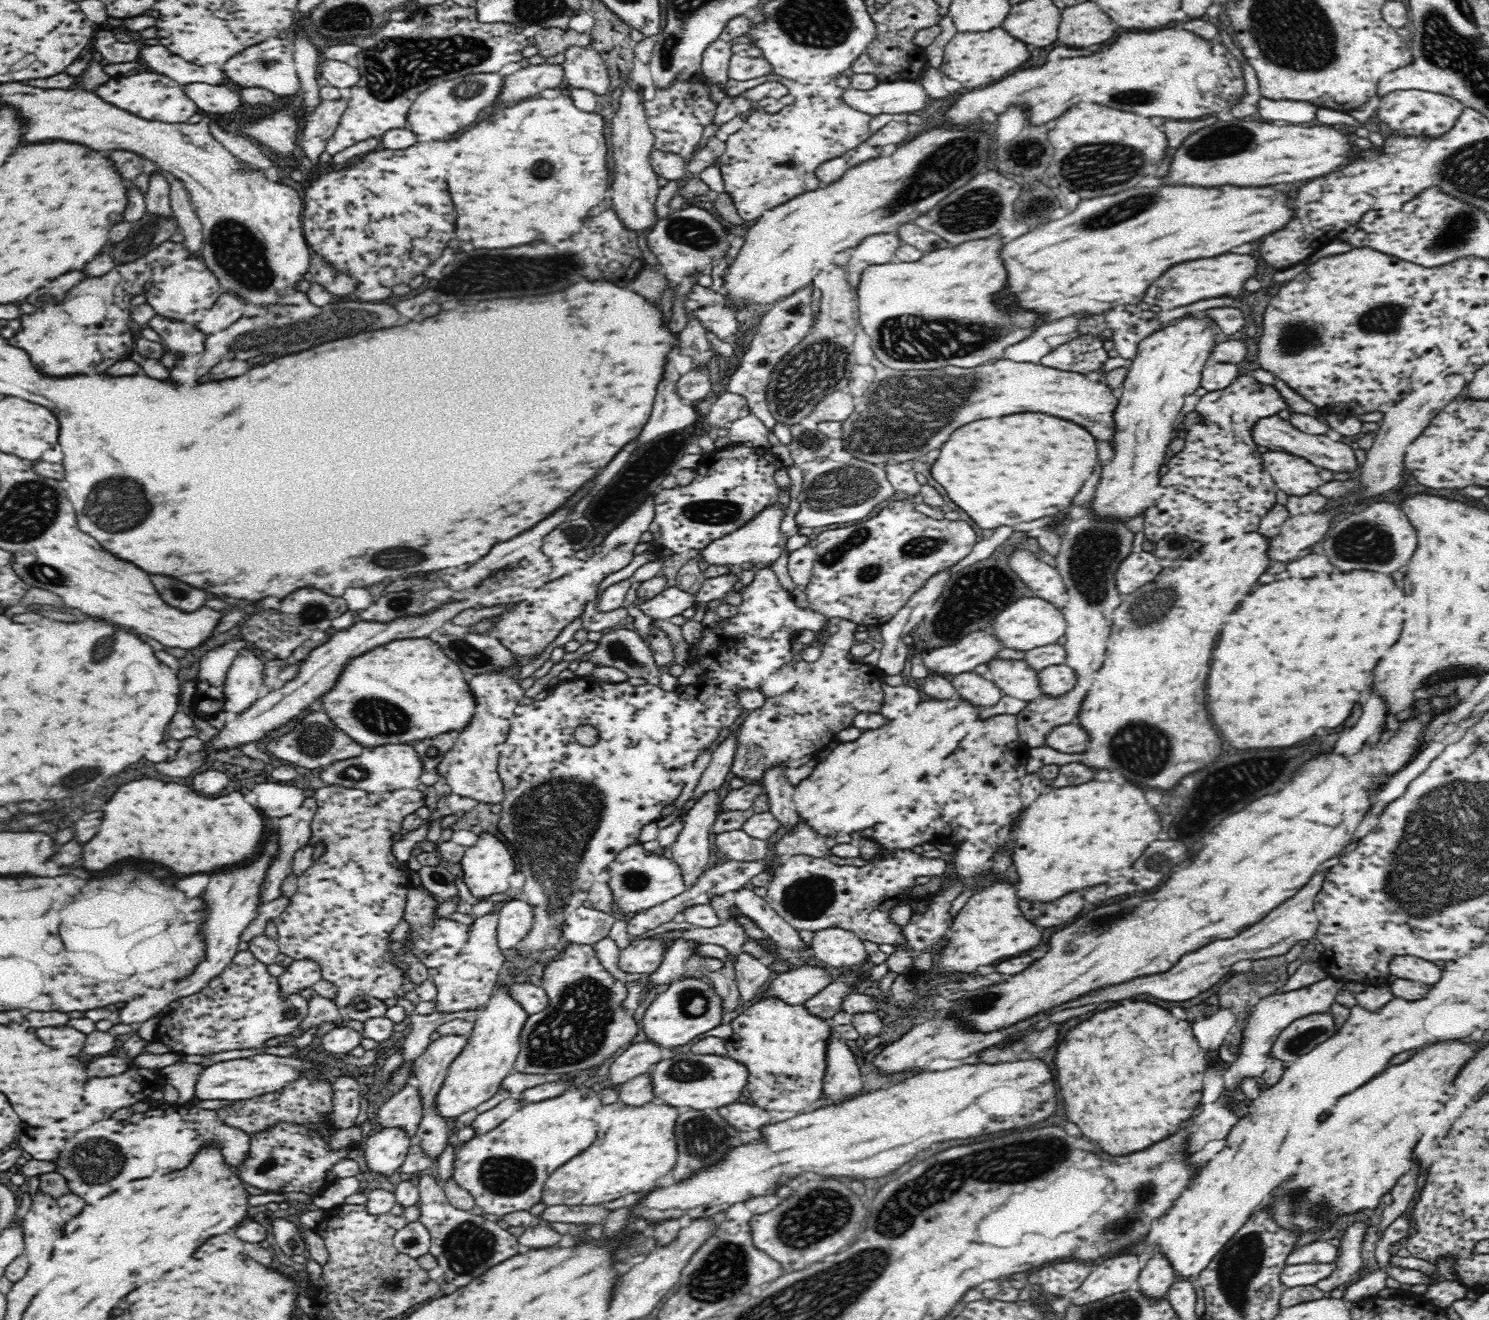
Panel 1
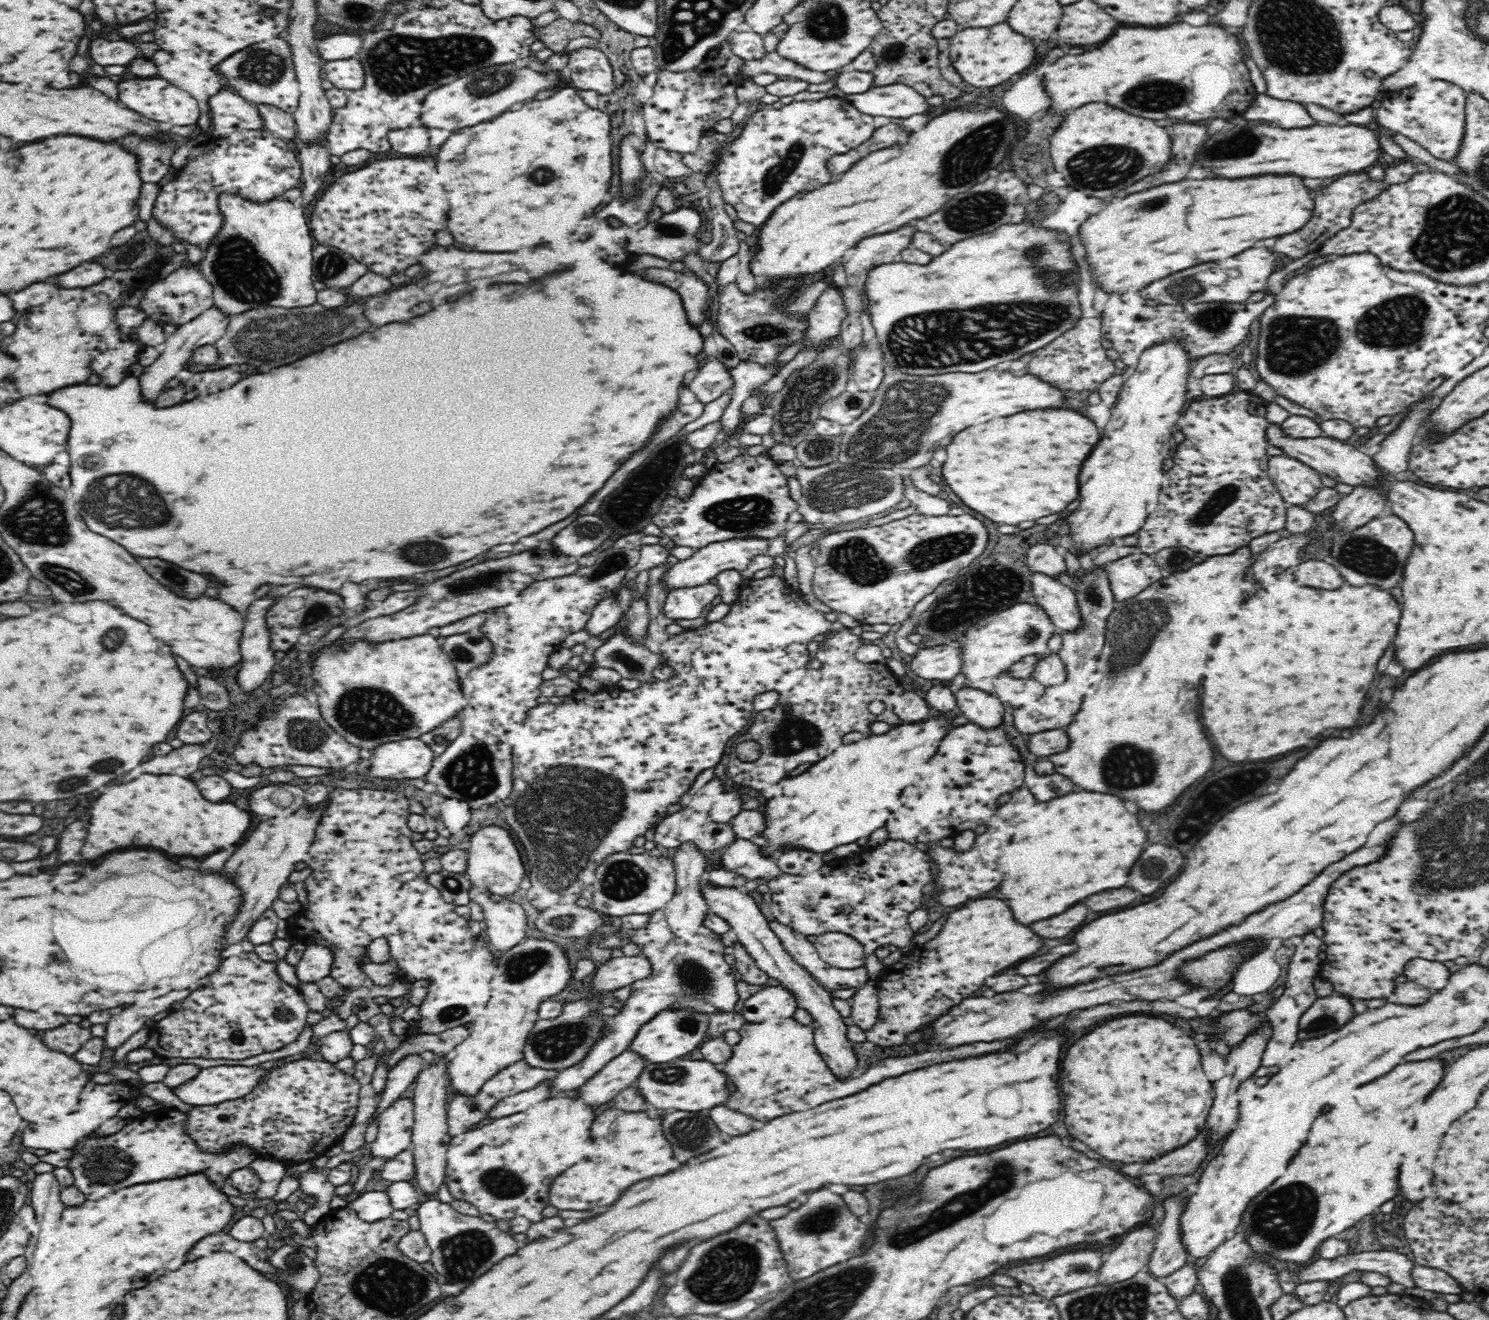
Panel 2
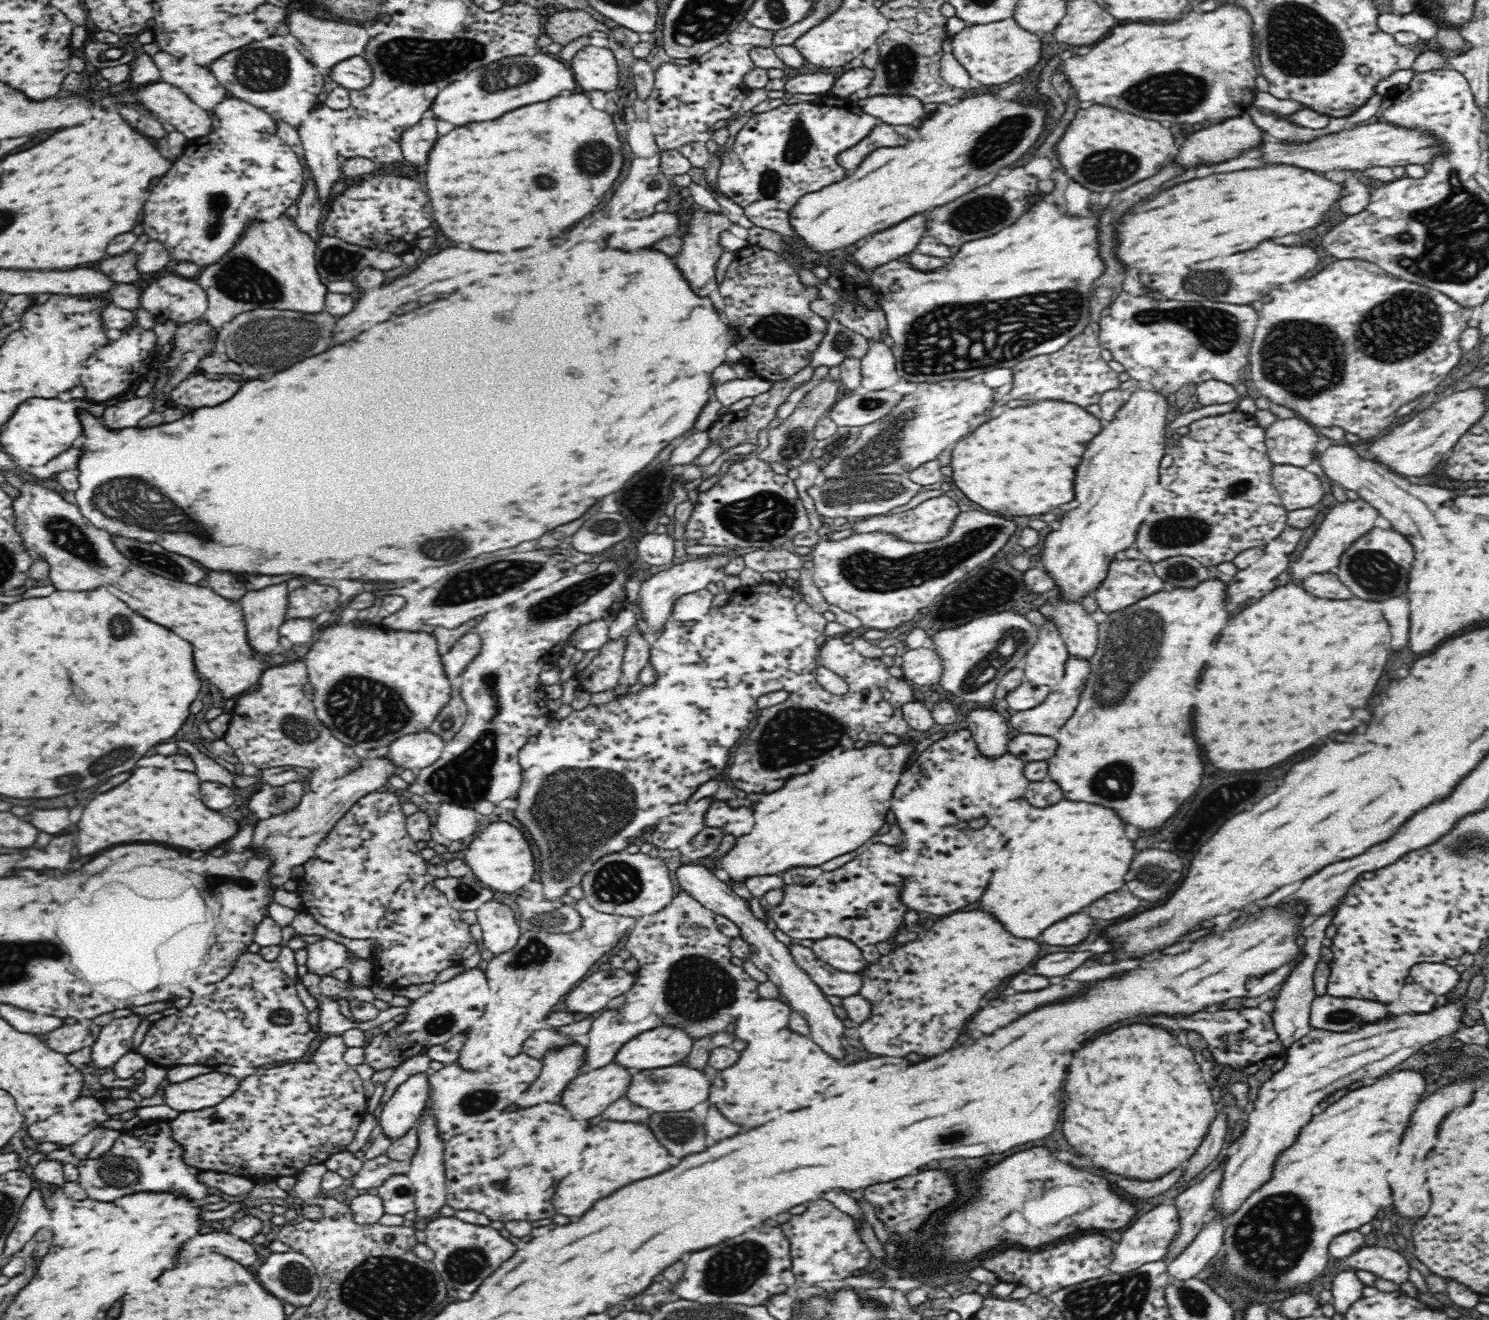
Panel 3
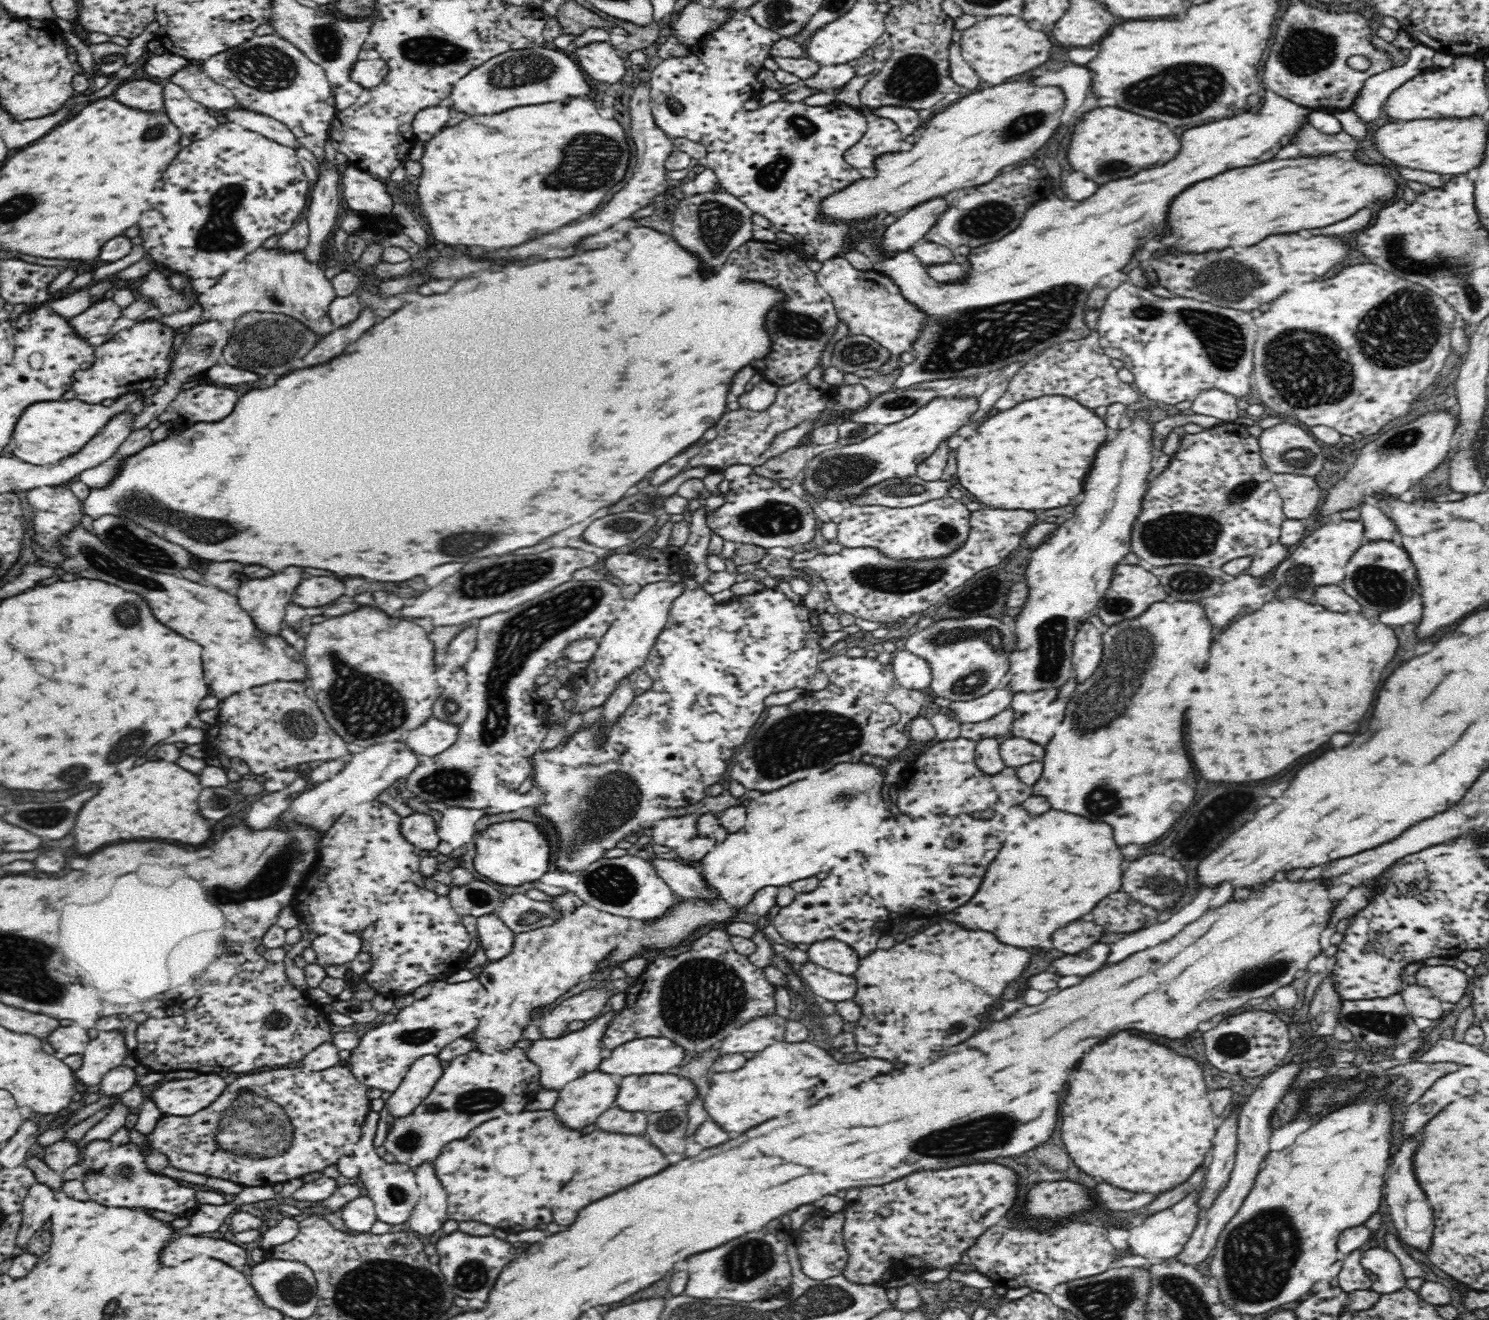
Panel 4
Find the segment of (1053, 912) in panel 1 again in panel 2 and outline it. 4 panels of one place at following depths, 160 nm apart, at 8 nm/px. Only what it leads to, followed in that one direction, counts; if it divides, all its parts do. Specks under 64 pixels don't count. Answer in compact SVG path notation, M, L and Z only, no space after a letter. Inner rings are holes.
M1076 904L1064 914L1046 918L1042 922L1034 922L1030 928L1044 938L1064 938L1066 934L1072 934L1078 926L1082 926L1086 916L1088 916L1088 908L1084 904Z

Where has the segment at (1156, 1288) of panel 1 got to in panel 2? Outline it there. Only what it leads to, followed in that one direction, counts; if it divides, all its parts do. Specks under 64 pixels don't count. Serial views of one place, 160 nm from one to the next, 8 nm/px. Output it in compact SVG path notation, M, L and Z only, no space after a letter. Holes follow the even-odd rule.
M1182 1194L1182 1196L1174 1196L1168 1199L1165 1199L1163 1206L1165 1207L1165 1216L1162 1220L1156 1232L1156 1239L1154 1243L1154 1248L1146 1266L1148 1273L1154 1275L1157 1279L1163 1279L1164 1277L1169 1277L1173 1272L1180 1270L1188 1262L1188 1253L1184 1249L1184 1245L1180 1243L1180 1214L1184 1210L1185 1198L1187 1194Z

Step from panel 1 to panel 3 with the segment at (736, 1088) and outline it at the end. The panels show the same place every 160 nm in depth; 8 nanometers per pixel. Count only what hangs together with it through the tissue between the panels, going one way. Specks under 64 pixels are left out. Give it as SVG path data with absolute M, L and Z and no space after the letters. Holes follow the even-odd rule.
M667 1066L664 1068L651 1068L648 1070L631 1070L631 1081L628 1086L628 1098L642 1106L650 1108L654 1112L682 1112L692 1110L696 1104L706 1102L710 1096L710 1082L704 1072L700 1070L688 1070L688 1066Z

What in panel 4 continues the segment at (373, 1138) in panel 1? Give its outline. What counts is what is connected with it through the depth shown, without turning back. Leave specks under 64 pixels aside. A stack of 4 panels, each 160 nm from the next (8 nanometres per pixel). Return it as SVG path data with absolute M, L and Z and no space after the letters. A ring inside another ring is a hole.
M424 1055L408 1069L398 1089L387 1100L388 1113L395 1120L413 1114L414 1109L429 1096L442 1074L440 1061L437 1055Z

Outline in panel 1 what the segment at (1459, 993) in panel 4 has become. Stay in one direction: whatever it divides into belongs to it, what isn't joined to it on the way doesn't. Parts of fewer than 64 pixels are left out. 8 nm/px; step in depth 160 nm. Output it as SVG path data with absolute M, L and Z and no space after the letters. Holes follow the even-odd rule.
M1410 955L1390 958L1388 960L1388 969L1395 978L1413 980L1431 986L1440 980L1440 967L1433 962Z

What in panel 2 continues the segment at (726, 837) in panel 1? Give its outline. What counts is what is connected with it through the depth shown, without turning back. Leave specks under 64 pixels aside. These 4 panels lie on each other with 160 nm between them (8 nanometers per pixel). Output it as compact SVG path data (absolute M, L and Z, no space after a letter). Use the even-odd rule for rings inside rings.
M735 837L722 851L723 866L746 880L770 880L781 870L775 856L763 853L761 842Z

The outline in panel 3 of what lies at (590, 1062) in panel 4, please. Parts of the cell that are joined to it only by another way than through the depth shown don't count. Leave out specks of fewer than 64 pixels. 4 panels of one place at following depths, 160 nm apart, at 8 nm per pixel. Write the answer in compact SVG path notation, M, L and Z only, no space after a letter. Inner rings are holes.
M574 1043L548 1051L541 1060L542 1070L530 1088L513 1103L518 1109L532 1107L541 1103L558 1101L570 1081L576 1078L580 1066L584 1064L584 1046Z

